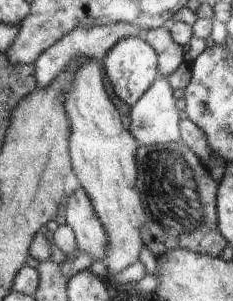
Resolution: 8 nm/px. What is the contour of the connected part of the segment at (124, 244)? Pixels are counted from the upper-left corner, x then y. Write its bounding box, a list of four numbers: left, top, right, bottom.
[64,59,146,275]

